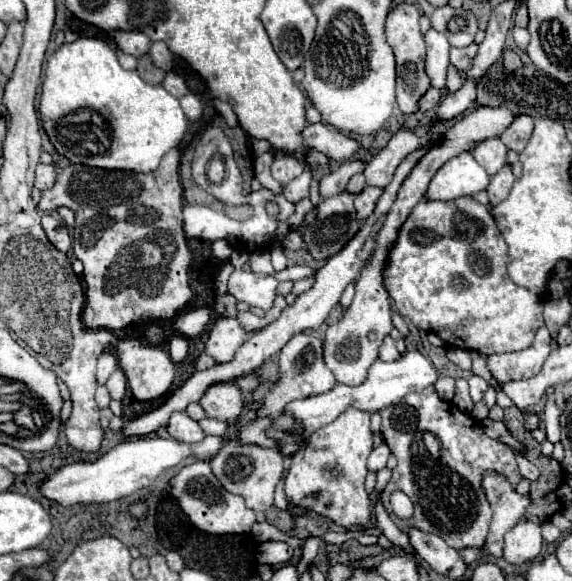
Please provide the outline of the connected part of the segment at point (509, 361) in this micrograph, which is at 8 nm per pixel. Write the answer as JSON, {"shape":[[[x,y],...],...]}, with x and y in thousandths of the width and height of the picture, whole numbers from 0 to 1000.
{"shape":[[[949,561],[939,568],[927,599],[909,606],[892,606],[892,609],[857,609],[850,616],[850,630],[874,661],[892,654],[930,651],[948,637],[951,620],[962,609],[963,585],[958,566]]]}

